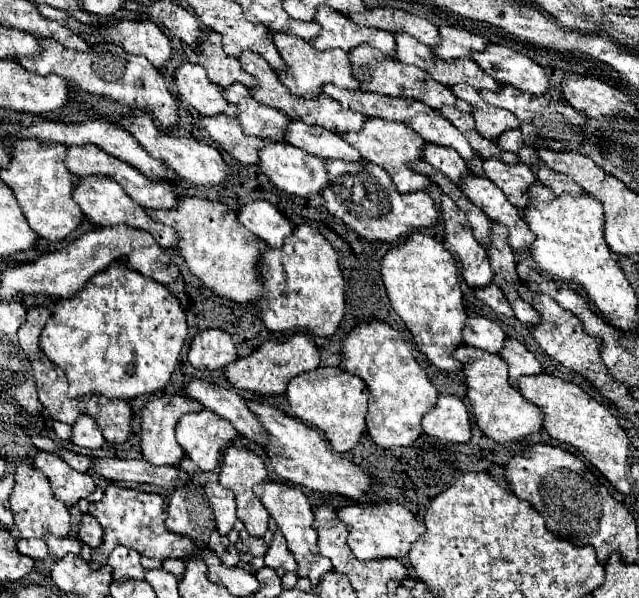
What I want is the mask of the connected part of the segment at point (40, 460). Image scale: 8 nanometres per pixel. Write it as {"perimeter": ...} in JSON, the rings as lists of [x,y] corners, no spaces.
{"perimeter":[[[38,452],[34,458],[34,468],[42,470],[48,476],[56,498],[66,506],[78,504],[78,500],[88,498],[96,490],[96,484],[88,474],[76,472],[56,454]]]}

